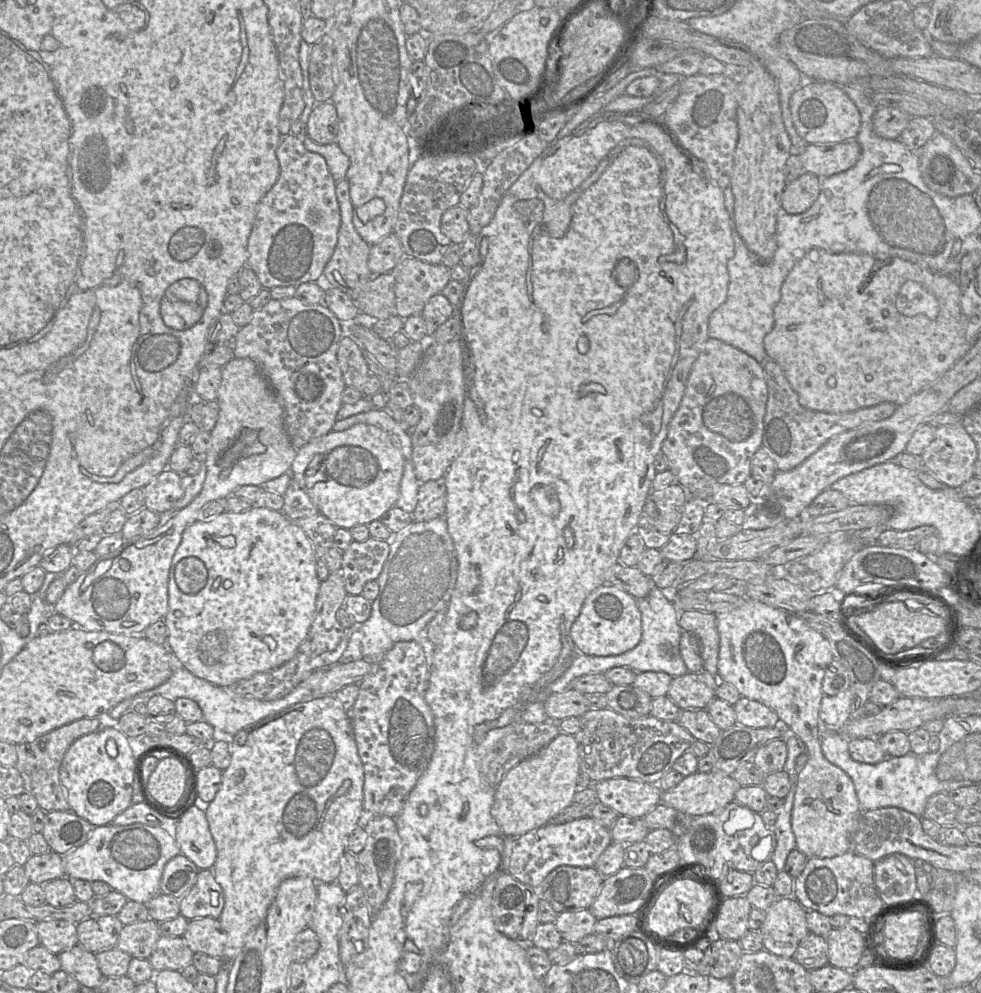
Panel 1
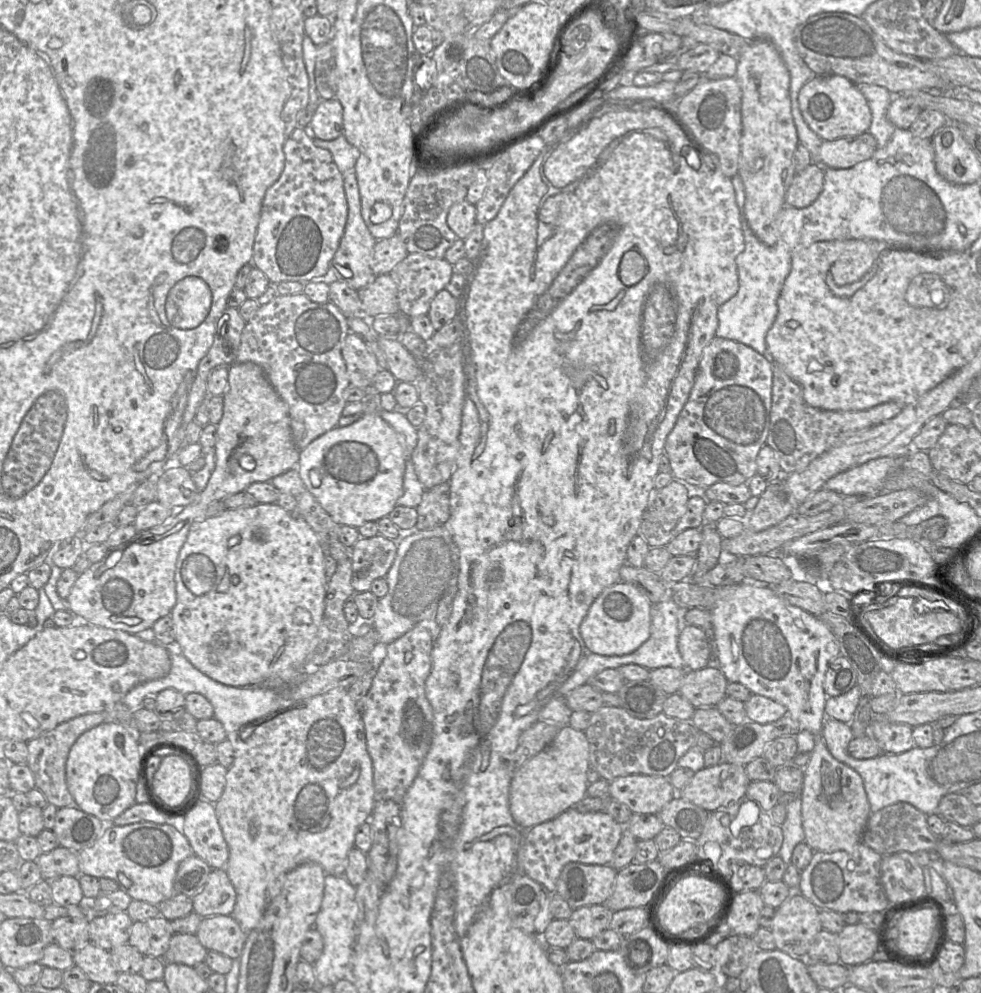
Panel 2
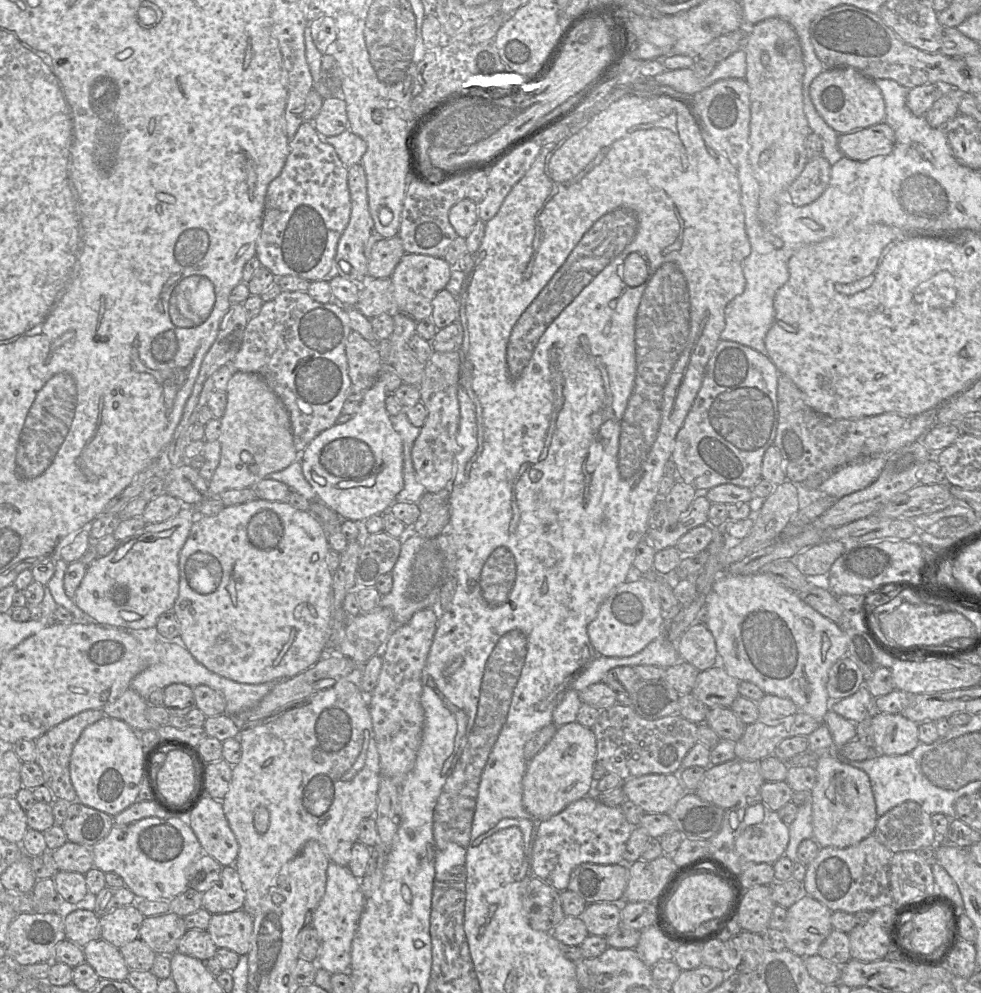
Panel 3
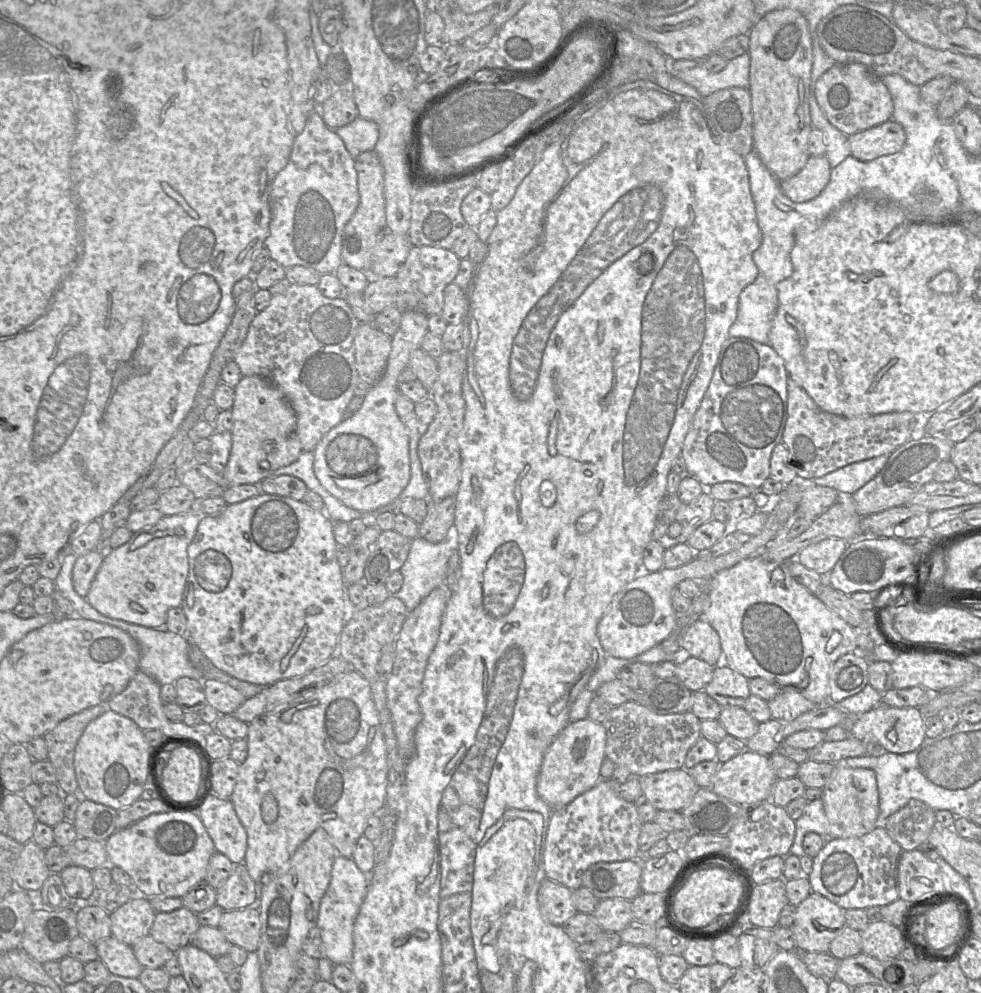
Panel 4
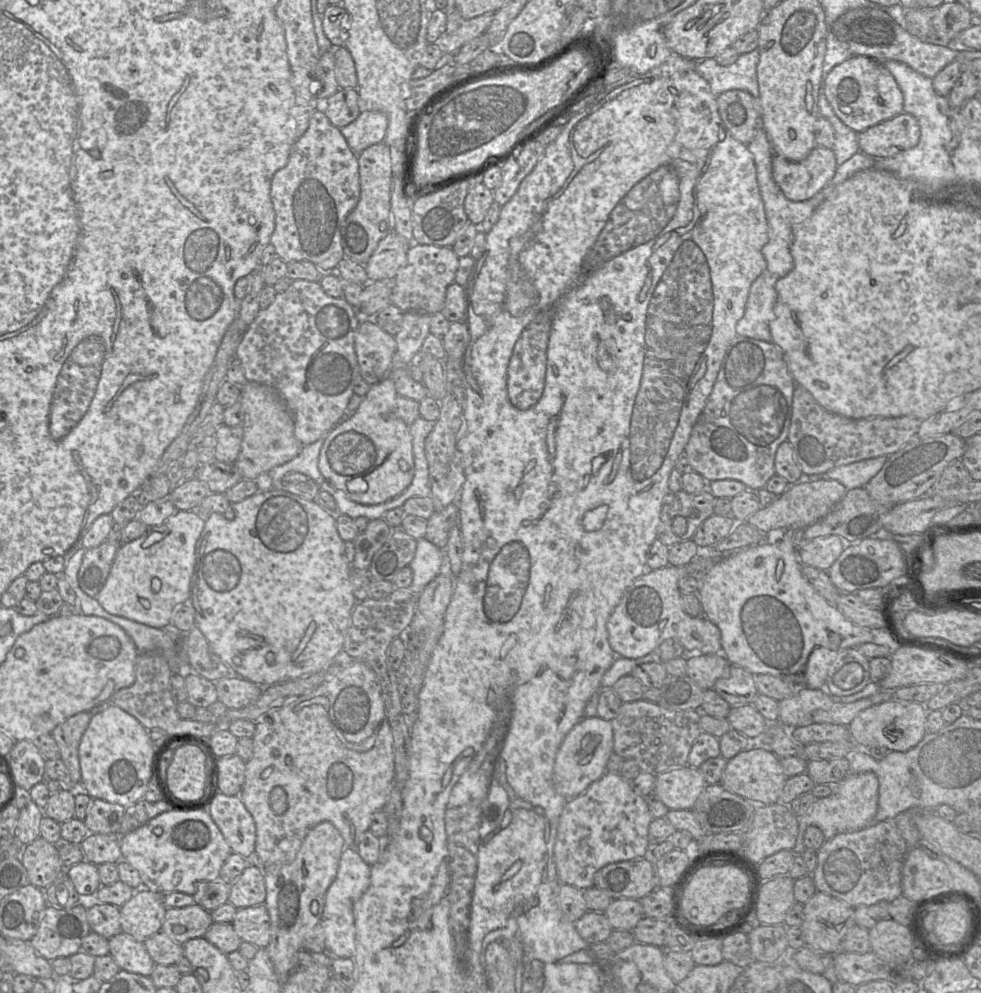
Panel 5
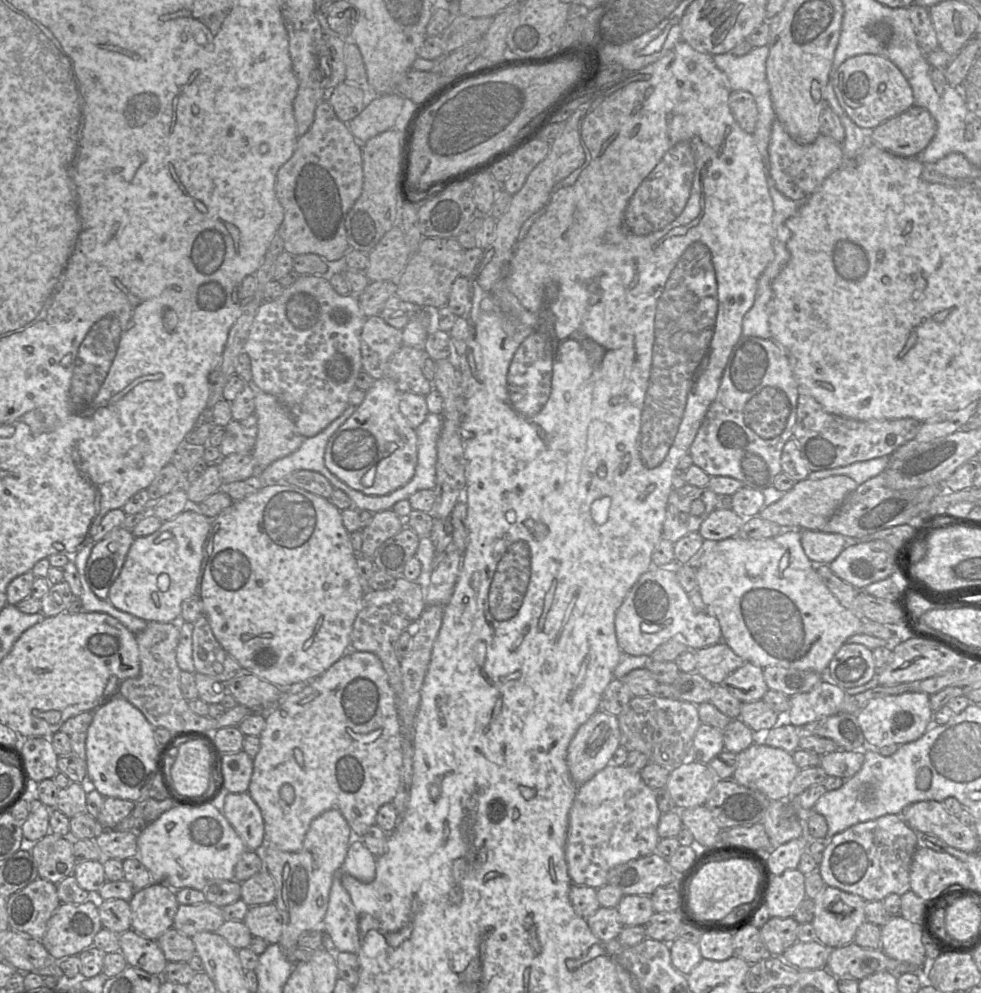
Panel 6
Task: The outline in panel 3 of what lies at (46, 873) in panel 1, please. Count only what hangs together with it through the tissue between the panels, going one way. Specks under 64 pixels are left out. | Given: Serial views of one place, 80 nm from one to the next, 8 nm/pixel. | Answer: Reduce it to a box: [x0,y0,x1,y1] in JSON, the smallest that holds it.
[52,841,94,874]

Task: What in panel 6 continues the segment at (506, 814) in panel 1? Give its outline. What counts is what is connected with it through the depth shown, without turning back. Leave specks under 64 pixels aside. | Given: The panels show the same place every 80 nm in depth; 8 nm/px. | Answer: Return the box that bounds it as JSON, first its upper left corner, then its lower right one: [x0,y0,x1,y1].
[567,711,620,786]

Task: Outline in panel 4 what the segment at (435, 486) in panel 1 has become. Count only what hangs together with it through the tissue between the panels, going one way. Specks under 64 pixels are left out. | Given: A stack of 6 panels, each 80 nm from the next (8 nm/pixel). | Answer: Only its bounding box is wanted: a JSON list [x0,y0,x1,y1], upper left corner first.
[419,496,455,543]

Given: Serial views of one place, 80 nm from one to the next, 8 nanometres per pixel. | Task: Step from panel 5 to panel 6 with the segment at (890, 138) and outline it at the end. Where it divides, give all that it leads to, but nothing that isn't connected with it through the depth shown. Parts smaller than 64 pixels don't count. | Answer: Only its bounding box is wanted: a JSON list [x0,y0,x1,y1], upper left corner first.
[870,105,937,157]

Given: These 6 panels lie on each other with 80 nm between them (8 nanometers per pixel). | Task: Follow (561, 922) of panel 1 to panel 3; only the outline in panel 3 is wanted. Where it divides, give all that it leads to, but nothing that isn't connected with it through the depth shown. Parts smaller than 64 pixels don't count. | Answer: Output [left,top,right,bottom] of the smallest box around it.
[578,902,621,936]

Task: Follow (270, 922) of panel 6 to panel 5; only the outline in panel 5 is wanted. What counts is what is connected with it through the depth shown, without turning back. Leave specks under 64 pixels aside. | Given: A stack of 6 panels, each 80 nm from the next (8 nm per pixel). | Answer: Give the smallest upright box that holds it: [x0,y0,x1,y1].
[231,904,271,948]

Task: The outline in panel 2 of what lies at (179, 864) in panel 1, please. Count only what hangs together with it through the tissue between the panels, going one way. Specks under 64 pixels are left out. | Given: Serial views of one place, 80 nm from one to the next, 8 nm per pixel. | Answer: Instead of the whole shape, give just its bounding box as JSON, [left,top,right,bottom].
[174,855,213,897]

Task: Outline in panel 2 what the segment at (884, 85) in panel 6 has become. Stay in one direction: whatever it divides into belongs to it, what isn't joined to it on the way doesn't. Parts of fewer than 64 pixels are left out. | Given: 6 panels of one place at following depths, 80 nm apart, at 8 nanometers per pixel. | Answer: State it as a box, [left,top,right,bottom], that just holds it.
[798,76,872,141]

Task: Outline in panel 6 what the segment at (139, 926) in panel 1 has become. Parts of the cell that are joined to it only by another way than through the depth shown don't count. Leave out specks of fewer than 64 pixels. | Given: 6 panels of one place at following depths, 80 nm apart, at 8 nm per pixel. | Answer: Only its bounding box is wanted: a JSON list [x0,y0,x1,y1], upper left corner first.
[173,902,225,937]

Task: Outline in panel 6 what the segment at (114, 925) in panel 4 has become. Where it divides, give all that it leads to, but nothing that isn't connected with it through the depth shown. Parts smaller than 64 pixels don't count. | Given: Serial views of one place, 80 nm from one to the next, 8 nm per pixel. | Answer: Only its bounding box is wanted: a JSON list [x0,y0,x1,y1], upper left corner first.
[129,882,179,940]

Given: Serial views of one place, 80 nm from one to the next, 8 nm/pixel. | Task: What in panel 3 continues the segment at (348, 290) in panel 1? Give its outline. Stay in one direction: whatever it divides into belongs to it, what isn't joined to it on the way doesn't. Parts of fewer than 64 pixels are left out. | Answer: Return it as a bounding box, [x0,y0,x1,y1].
[325,163,381,282]

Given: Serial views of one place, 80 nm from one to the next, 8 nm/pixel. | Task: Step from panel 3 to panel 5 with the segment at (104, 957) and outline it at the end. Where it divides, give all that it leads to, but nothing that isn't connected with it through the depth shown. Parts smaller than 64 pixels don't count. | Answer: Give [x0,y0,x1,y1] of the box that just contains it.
[108,932,156,976]

